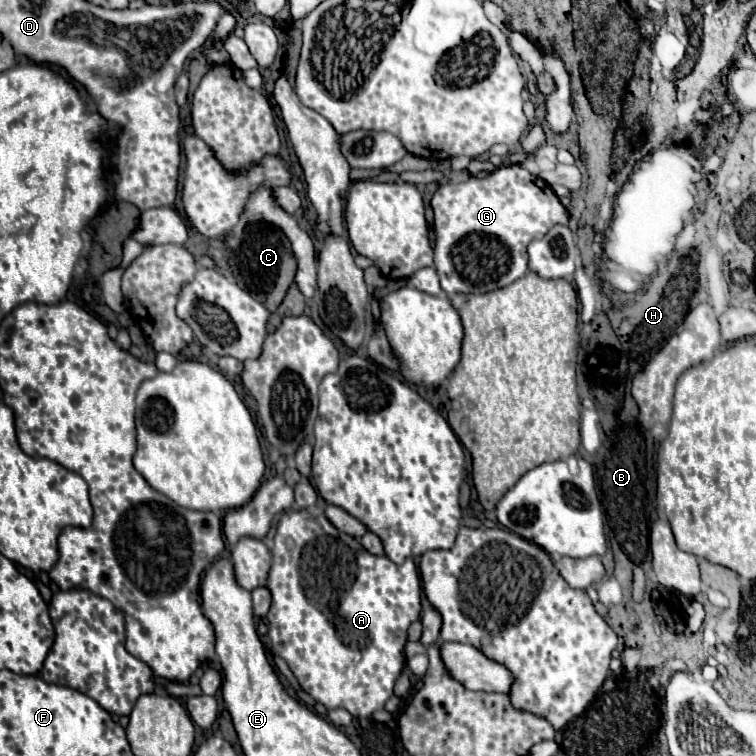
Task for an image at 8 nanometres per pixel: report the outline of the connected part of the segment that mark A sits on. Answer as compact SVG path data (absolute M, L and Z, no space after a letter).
M292 510L282 514L282 518L278 520L276 526L276 534L274 534L274 546L272 546L272 566L268 572L268 590L272 594L272 604L270 604L270 612L266 614L266 622L268 622L268 638L272 644L272 650L288 664L288 668L292 670L292 674L296 676L300 688L304 692L308 692L316 702L324 704L326 708L346 708L352 716L370 716L376 710L384 708L384 702L394 694L394 682L402 672L404 666L404 646L406 646L406 630L408 626L420 618L420 578L418 578L418 570L412 558L408 558L404 564L394 564L392 560L388 560L386 556L372 556L370 552L366 552L362 548L362 544L358 542L358 538L348 536L344 532L340 532L338 528L334 528L330 524L330 520L320 514L320 516L312 516L306 510Z

